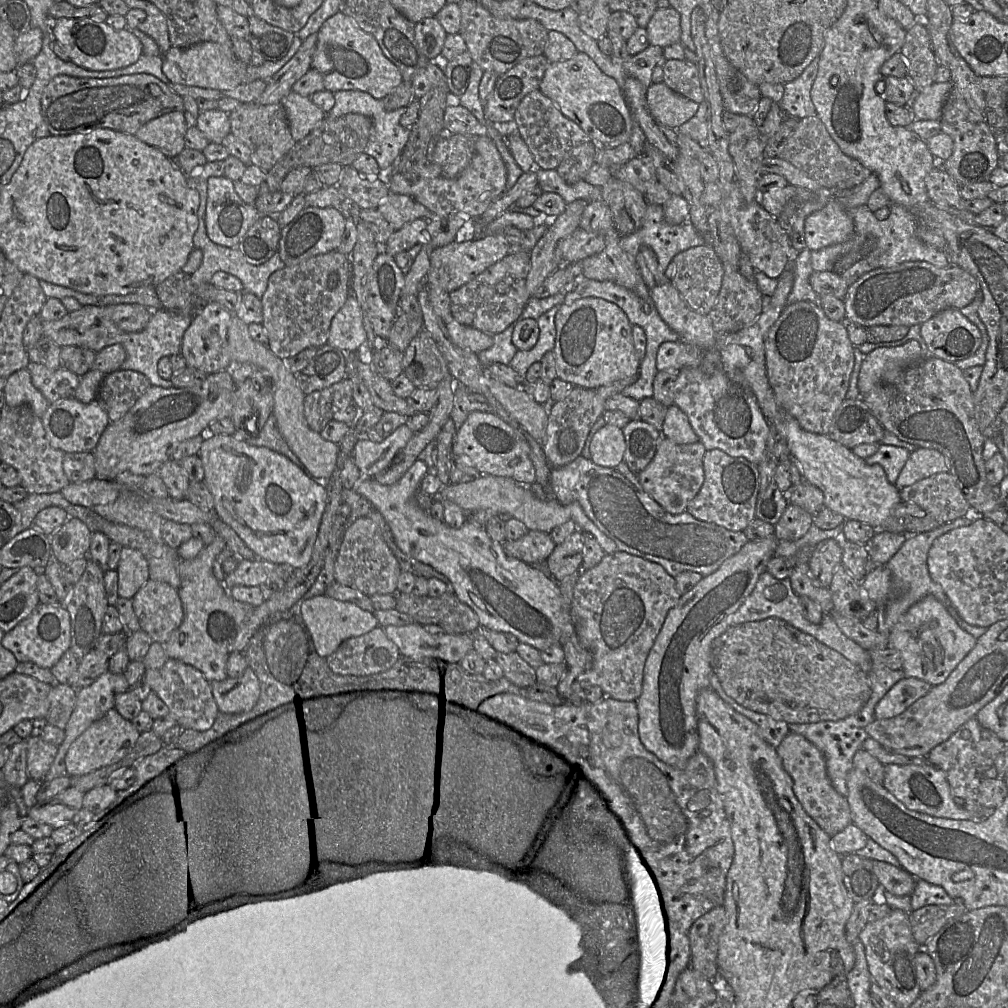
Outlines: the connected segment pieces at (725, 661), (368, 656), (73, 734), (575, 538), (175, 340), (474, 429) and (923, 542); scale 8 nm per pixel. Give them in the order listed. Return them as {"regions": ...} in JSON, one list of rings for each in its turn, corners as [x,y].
{"regions":[[[[770,617],[728,627],[711,645],[712,672],[739,705],[787,724],[837,721],[857,714],[871,696],[868,674],[836,650],[786,621]]],[[[377,626],[363,635],[344,640],[332,654],[326,657],[326,662],[335,674],[367,676],[391,668],[400,656],[398,647],[387,637],[384,627]]],[[[106,671],[100,675],[91,685],[78,688],[77,701],[71,717],[64,728],[65,738],[58,746],[56,757],[44,777],[43,781],[50,781],[54,778],[63,777],[68,775],[65,765],[65,756],[70,745],[95,721],[99,720],[104,714],[115,707],[115,699],[118,694],[130,690],[130,685],[127,682],[124,674],[113,674]]],[[[577,529],[561,544],[556,545],[552,554],[546,560],[550,576],[555,581],[561,581],[575,572],[582,572],[584,557],[584,532]]],[[[164,308],[152,310],[151,319],[143,330],[125,334],[125,340],[122,345],[126,351],[126,359],[120,369],[141,372],[155,386],[163,388],[175,387],[170,380],[166,380],[159,375],[157,365],[162,357],[180,354],[183,335],[191,324],[192,319],[192,315],[173,310]]],[[[471,412],[457,431],[452,453],[466,456],[482,475],[512,478],[523,484],[536,482],[535,467],[525,442],[511,425],[493,412]]],[[[970,506],[965,516],[963,517],[940,525],[934,530],[908,535],[901,548],[887,562],[885,566],[891,571],[892,585],[894,587],[894,598],[888,601],[884,608],[884,618],[889,630],[891,630],[891,628],[899,620],[900,616],[905,613],[909,607],[920,601],[925,596],[932,595],[945,606],[950,615],[956,620],[957,624],[976,639],[978,639],[987,631],[988,627],[970,625],[959,616],[958,612],[951,604],[949,598],[944,593],[942,587],[931,579],[927,564],[928,551],[933,541],[942,534],[950,531],[955,526],[962,527],[972,523],[972,520],[974,520],[972,512],[977,511],[973,510]]]]}

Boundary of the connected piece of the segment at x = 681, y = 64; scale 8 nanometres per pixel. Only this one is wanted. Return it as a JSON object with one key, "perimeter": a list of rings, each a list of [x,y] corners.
{"perimeter":[[[667,59],[662,65],[663,83],[674,92],[696,102],[704,100],[697,64],[686,59]]]}

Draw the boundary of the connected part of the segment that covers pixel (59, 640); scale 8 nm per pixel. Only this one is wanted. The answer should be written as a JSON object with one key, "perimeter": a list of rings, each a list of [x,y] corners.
{"perimeter":[[[39,603],[27,618],[5,632],[1,644],[13,653],[18,662],[32,662],[41,668],[51,669],[71,645],[69,612],[61,604]]]}

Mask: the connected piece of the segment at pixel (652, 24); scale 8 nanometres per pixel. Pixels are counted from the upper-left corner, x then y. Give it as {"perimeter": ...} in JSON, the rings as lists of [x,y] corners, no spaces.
{"perimeter":[[[672,7],[657,8],[646,26],[648,42],[662,48],[680,41],[680,15]]]}

